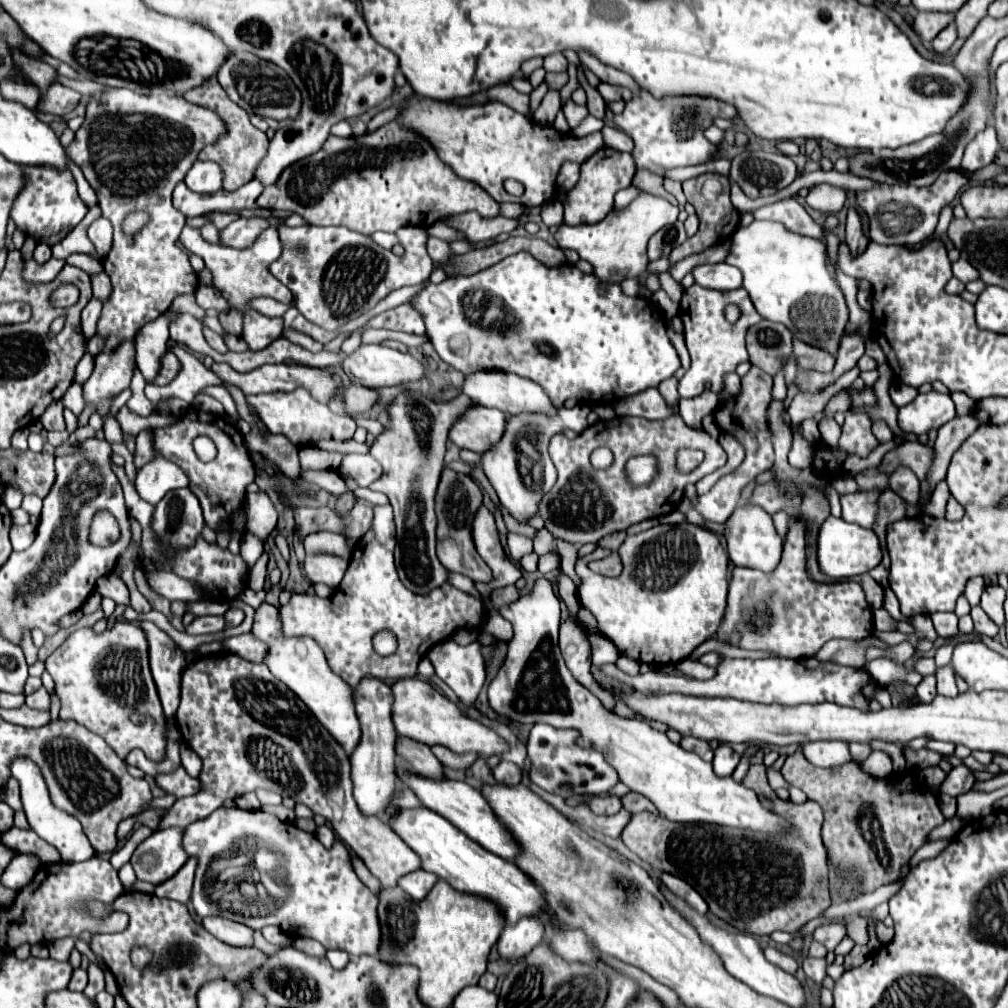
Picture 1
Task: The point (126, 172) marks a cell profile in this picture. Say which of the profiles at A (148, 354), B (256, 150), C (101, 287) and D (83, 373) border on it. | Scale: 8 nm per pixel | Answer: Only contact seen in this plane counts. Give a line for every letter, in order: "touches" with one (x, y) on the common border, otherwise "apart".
A: touches (137, 333)
B: touches (215, 113)
C: touches (110, 284)
D: touches (91, 372)

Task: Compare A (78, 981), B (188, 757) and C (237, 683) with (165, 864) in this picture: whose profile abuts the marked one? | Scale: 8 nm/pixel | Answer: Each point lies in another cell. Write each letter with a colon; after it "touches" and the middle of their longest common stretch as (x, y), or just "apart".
A: apart
B: apart
C: touches (171, 827)

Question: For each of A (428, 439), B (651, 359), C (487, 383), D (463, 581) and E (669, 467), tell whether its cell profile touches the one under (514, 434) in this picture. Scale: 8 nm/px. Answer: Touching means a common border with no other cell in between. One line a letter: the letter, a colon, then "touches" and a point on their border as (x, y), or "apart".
A: apart
B: touches (585, 403)
C: touches (535, 411)
D: apart
E: touches (555, 469)

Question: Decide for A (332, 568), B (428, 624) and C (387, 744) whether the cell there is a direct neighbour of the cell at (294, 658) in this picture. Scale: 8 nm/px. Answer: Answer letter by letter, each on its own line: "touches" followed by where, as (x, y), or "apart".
A: apart
B: touches (319, 647)
C: touches (357, 719)

